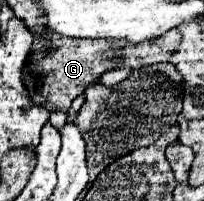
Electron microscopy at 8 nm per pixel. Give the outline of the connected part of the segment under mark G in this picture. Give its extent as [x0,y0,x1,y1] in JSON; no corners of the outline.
[23,29,181,111]

